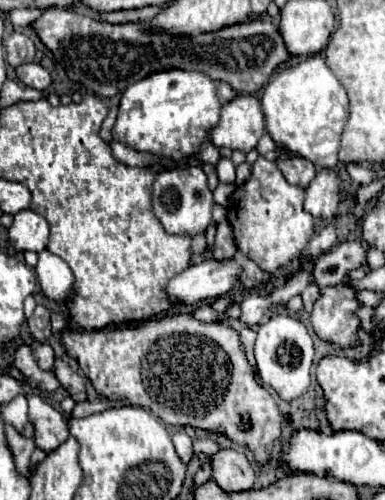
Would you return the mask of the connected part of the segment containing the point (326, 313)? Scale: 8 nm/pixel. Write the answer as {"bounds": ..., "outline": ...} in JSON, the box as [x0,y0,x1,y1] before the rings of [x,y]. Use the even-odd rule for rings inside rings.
{"bounds":[310,286,358,348],"outline":[[[348,286],[322,288],[322,296],[316,300],[314,310],[310,314],[310,324],[314,332],[338,348],[346,348],[354,344],[354,336],[358,330],[358,318],[354,310],[358,302],[354,298],[356,290]]]}

